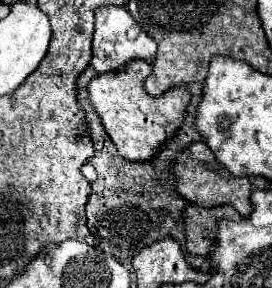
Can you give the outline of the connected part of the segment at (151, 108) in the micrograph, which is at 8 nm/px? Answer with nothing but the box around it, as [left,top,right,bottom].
[87,61,189,161]

